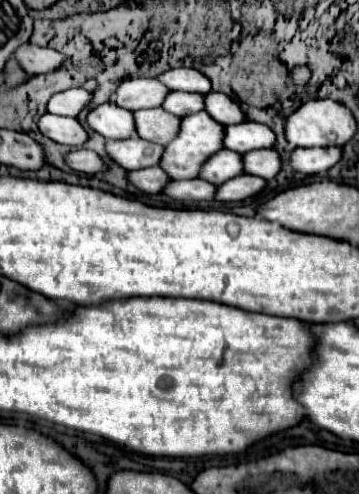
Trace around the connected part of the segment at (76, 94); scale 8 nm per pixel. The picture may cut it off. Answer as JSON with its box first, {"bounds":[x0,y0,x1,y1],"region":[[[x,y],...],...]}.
{"bounds":[48,89,92,117],"region":[[[68,89],[62,93],[56,93],[48,101],[48,113],[54,115],[66,115],[66,117],[78,117],[86,107],[90,107],[92,93],[86,89]]]}

